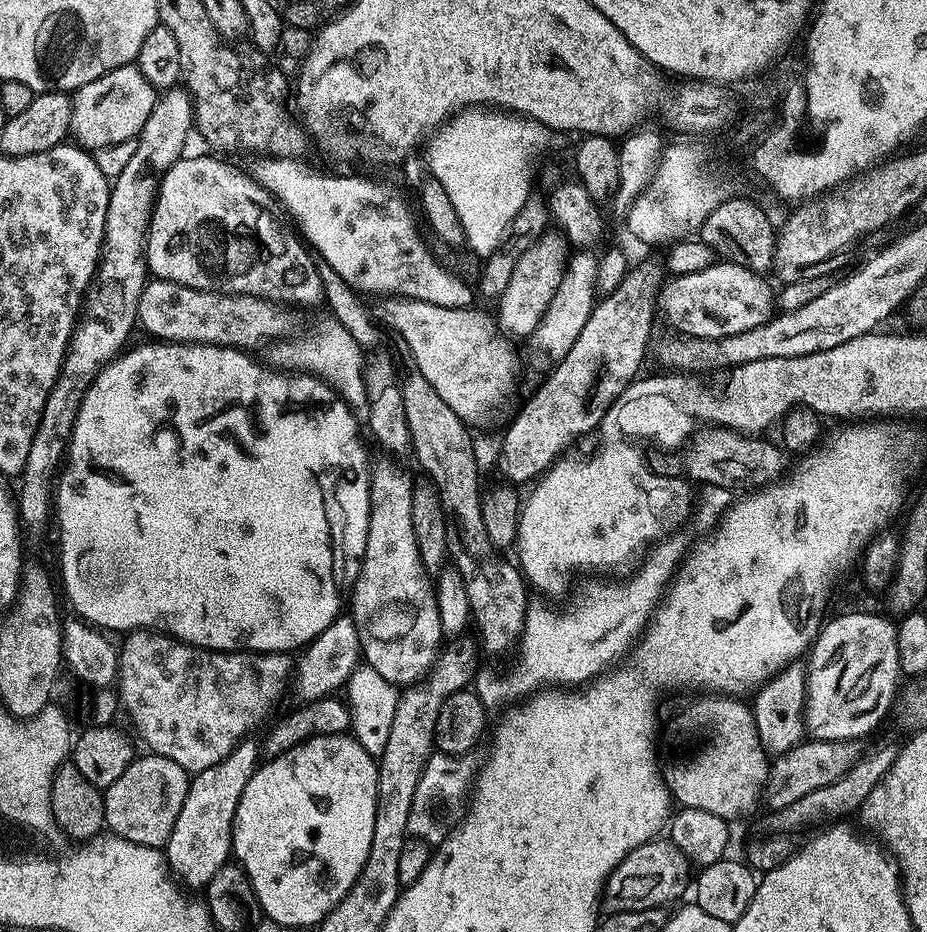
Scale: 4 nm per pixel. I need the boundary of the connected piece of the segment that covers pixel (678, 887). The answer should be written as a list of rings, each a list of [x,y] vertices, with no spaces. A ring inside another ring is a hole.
[[[657,838],[648,844],[638,846],[629,856],[613,870],[608,878],[607,885],[602,893],[602,904],[609,913],[625,912],[626,910],[646,910],[647,908],[663,908],[671,905],[671,900],[676,900],[684,891],[689,891],[690,876],[688,880],[690,861],[688,853],[668,838]]]

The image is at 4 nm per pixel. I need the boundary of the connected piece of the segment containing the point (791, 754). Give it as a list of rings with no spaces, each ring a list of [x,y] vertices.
[[[805,739],[796,745],[789,752],[781,752],[771,761],[770,771],[768,774],[768,786],[766,789],[766,804],[768,800],[769,809],[785,808],[790,806],[790,802],[798,802],[798,798],[803,798],[805,794],[810,794],[810,790],[822,790],[822,786],[830,786],[838,782],[853,764],[861,759],[862,752],[856,749],[857,741],[853,740],[814,740]]]

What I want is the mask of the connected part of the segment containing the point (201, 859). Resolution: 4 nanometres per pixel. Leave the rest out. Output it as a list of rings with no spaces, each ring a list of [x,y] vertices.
[[[248,743],[237,744],[236,749],[223,762],[191,777],[186,802],[182,802],[182,814],[178,814],[178,822],[174,822],[174,830],[166,845],[168,865],[185,885],[200,889],[207,886],[210,878],[214,878],[219,868],[229,861],[236,807],[242,798],[242,790],[246,790],[246,782],[250,782],[258,764],[257,745],[255,748]]]

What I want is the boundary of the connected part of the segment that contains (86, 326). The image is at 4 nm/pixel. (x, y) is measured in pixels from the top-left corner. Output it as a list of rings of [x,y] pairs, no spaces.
[[[177,86],[171,90],[165,91],[163,95],[159,97],[154,106],[154,110],[150,114],[150,118],[146,122],[146,126],[141,130],[138,139],[136,140],[136,152],[130,158],[130,162],[126,162],[126,166],[122,170],[122,174],[118,174],[114,177],[114,183],[111,185],[108,194],[108,209],[106,210],[106,226],[104,227],[104,241],[100,247],[100,260],[96,263],[96,274],[91,284],[88,285],[87,293],[84,297],[84,303],[82,305],[82,315],[79,317],[78,323],[75,328],[72,329],[72,336],[68,340],[68,348],[64,351],[64,361],[60,367],[60,377],[56,379],[56,385],[51,390],[51,394],[47,398],[46,406],[43,408],[43,414],[40,415],[40,423],[36,427],[36,436],[33,440],[34,445],[38,448],[46,448],[51,444],[58,445],[59,442],[66,442],[71,435],[72,427],[76,422],[76,415],[83,403],[83,396],[92,387],[92,381],[95,380],[96,376],[103,372],[104,368],[108,364],[111,364],[117,356],[121,355],[125,351],[126,345],[124,343],[128,340],[128,335],[132,332],[132,327],[137,327],[138,321],[136,318],[136,311],[138,310],[138,302],[142,298],[142,290],[146,281],[149,279],[150,273],[146,263],[146,245],[148,242],[148,224],[152,220],[152,210],[156,202],[156,194],[158,191],[155,183],[148,184],[148,168],[152,168],[156,164],[156,156],[172,156],[168,158],[176,158],[181,155],[180,152],[184,148],[184,139],[188,136],[188,131],[191,133],[194,128],[194,117],[192,115],[192,97],[188,95],[187,91],[183,87]]]

